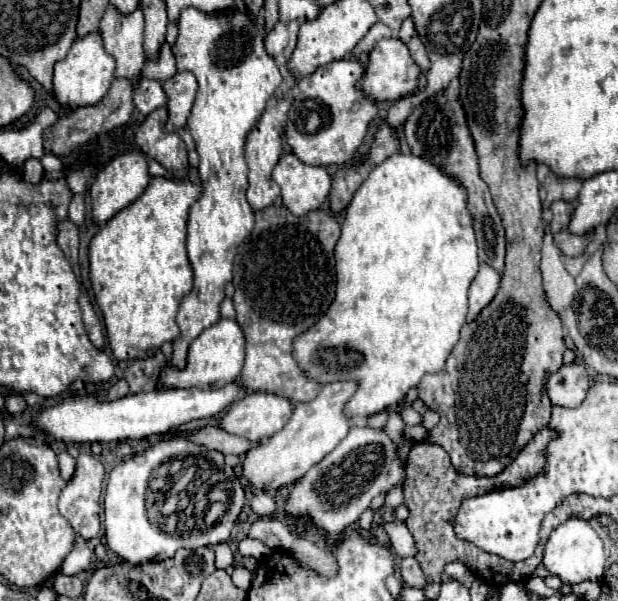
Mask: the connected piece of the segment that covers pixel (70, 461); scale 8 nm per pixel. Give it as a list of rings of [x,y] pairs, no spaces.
[[[67,452],[59,454],[59,468],[61,468],[61,476],[65,482],[71,480],[71,476],[75,474],[75,458],[69,456]]]

